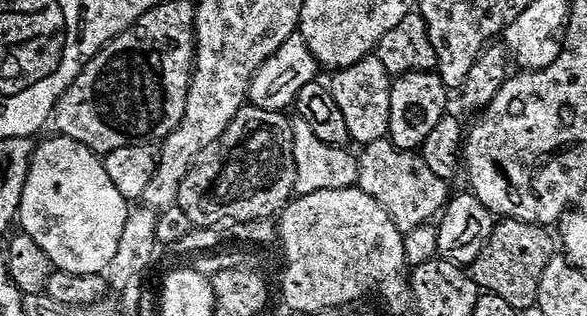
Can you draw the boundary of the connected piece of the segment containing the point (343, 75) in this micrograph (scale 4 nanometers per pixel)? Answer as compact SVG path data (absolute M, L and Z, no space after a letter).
M369 55L358 59L354 63L350 63L344 69L335 70L331 77L330 88L334 95L334 103L338 103L338 107L342 111L349 138L353 142L357 141L357 146L360 147L375 141L385 140L388 135L388 128L390 127L390 87L392 86L393 78L386 71L383 63L375 55Z

